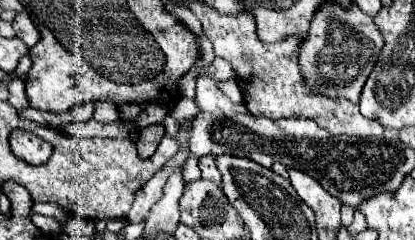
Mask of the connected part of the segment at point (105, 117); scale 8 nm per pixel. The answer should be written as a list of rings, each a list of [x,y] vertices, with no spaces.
[[[94,101],[94,119],[100,123],[112,123],[118,121],[118,107],[110,101]]]

